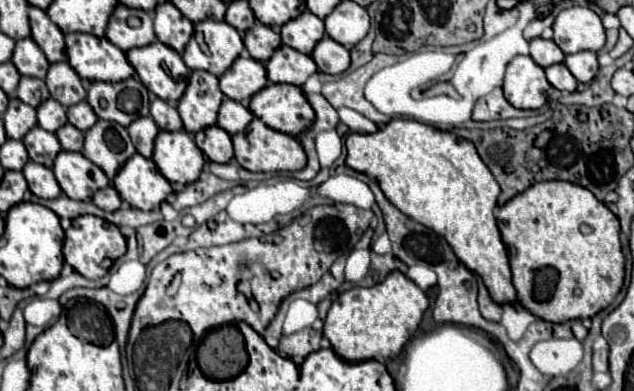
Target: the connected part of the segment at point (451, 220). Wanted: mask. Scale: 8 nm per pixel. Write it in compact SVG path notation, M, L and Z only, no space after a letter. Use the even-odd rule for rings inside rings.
M391 119L385 127L377 129L375 133L349 133L345 139L347 157L345 165L353 171L365 173L375 179L385 193L385 197L407 217L423 223L425 227L433 229L451 245L457 253L459 261L475 275L479 275L491 295L491 299L499 305L517 305L517 291L511 283L511 267L507 257L507 247L501 239L495 221L495 207L497 197L501 193L497 179L489 171L489 167L481 161L475 145L467 139L461 139L453 133L441 133L439 129L419 123L415 119Z

